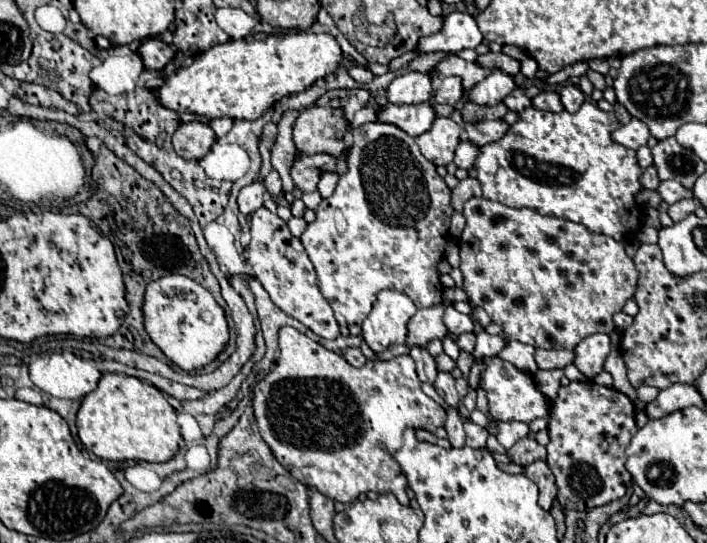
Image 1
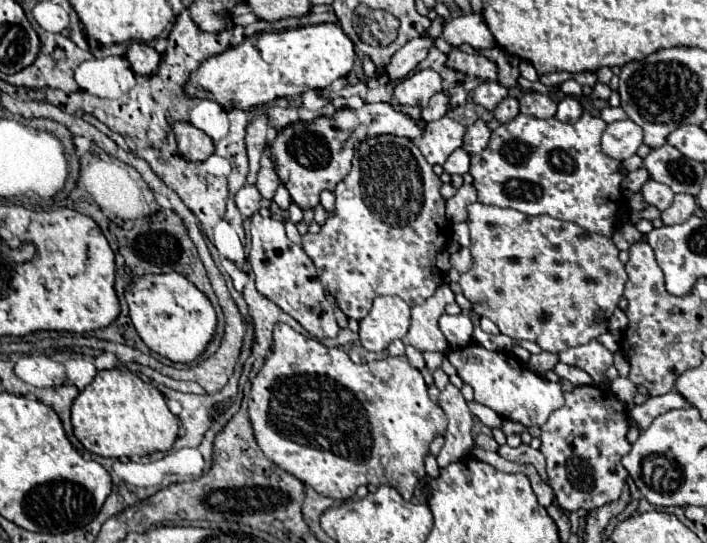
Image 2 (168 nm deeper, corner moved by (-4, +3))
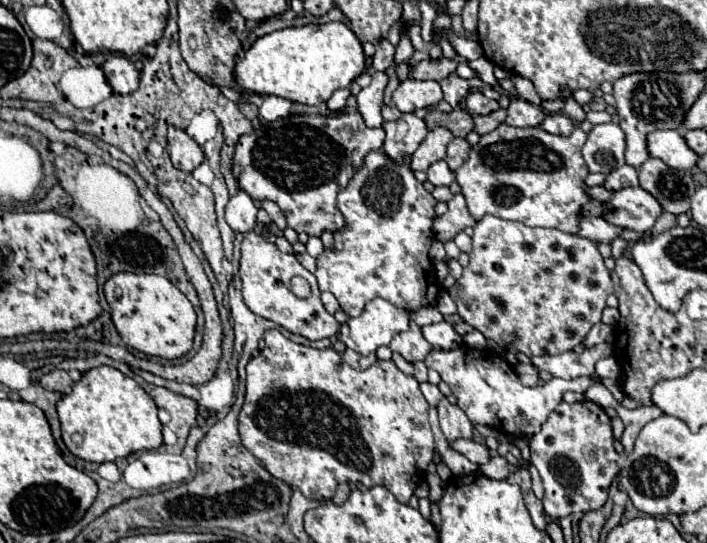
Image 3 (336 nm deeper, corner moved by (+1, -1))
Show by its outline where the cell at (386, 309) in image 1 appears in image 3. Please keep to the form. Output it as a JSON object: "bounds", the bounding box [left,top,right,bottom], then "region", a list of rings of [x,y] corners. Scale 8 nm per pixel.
{"bounds":[340,298,410,356],"region":[[[374,298],[366,304],[364,312],[350,318],[340,328],[340,340],[354,352],[368,356],[380,346],[388,346],[390,340],[408,330],[410,314],[392,306],[384,298]]]}

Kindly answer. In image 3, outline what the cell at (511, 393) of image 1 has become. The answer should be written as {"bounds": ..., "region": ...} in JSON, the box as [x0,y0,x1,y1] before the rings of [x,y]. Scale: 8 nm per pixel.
{"bounds":[424,346,592,436],"region":[[[460,346],[456,350],[432,350],[424,364],[434,368],[452,388],[452,392],[458,396],[458,406],[466,412],[472,424],[486,424],[510,436],[536,434],[536,430],[540,430],[540,426],[546,422],[548,414],[562,402],[562,394],[566,390],[584,394],[588,386],[592,386],[590,378],[552,378],[544,386],[530,388],[520,382],[506,356],[490,350],[474,350],[468,346]]]}

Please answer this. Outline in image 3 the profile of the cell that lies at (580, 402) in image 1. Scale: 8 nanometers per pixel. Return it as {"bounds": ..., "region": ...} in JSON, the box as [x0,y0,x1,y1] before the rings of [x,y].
{"bounds":[530,402,620,520],"region":[[[560,402],[538,434],[530,440],[530,462],[538,468],[544,484],[544,512],[558,520],[574,512],[590,512],[604,506],[608,488],[620,472],[614,450],[612,422],[596,402]]]}

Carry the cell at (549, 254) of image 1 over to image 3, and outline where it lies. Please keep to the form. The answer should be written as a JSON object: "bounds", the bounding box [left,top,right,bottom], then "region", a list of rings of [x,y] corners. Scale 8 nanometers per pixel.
{"bounds":[450,216,614,356],"region":[[[484,216],[476,222],[470,264],[464,268],[462,278],[450,288],[450,296],[464,322],[480,330],[486,338],[492,338],[504,350],[528,356],[558,356],[578,346],[592,326],[602,320],[606,298],[612,292],[614,282],[592,240],[556,228],[530,228],[522,222],[510,222],[496,216]]]}

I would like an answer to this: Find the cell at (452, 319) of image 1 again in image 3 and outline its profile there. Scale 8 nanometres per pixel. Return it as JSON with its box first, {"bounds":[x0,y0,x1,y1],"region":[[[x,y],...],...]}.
{"bounds":[422,322,462,350],"region":[[[438,322],[422,328],[424,338],[436,348],[436,350],[452,350],[456,346],[462,346],[462,336],[454,330],[450,322]]]}

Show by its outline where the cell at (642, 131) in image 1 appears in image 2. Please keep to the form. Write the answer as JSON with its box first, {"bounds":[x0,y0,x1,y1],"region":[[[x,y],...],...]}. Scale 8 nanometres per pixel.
{"bounds":[601,120,643,160],"region":[[[633,120],[607,124],[601,136],[601,152],[613,160],[625,160],[637,152],[643,142],[643,130]]]}

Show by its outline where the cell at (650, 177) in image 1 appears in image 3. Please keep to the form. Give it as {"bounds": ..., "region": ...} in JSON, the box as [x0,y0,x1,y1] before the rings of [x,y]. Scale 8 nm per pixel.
{"bounds":[588,186,614,202],"region":[[[594,186],[594,188],[588,190],[588,196],[598,200],[598,202],[608,202],[612,198],[612,194],[614,194],[614,190],[608,190],[604,186]]]}

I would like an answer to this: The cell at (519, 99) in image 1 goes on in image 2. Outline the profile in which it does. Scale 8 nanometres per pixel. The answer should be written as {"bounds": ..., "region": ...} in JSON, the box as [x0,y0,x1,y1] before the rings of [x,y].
{"bounds":[493,98,519,124],"region":[[[505,98],[505,100],[493,110],[493,116],[495,116],[501,124],[513,120],[517,114],[519,114],[519,102],[517,102],[515,98]]]}

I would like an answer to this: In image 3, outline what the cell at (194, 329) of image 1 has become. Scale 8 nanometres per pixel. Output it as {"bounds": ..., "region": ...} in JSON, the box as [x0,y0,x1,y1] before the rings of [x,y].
{"bounds":[104,272,196,360],"region":[[[120,272],[106,282],[104,294],[112,306],[112,322],[130,348],[164,360],[182,358],[192,348],[196,334],[194,306],[166,276]]]}

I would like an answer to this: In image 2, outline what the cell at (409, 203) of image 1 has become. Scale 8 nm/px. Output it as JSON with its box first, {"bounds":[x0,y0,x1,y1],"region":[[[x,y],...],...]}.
{"bounds":[303,136,451,320],"region":[[[377,136],[361,142],[351,172],[335,188],[335,216],[329,216],[317,234],[303,236],[303,250],[313,260],[323,288],[337,298],[347,318],[363,320],[373,298],[381,294],[399,296],[409,306],[435,294],[441,282],[435,256],[451,238],[441,186],[409,138]]]}

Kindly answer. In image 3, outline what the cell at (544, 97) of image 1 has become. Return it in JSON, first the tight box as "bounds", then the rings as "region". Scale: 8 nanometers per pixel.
{"bounds":[506,98,544,126],"region":[[[522,98],[510,100],[506,124],[510,126],[540,126],[544,120],[544,112],[540,106],[534,106]]]}

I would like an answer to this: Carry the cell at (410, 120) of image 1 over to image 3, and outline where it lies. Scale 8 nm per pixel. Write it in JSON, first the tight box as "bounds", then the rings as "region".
{"bounds":[234,112,384,236],"region":[[[342,112],[338,116],[316,116],[316,114],[294,114],[286,120],[264,124],[260,130],[240,136],[234,154],[234,174],[244,192],[254,200],[274,200],[286,216],[286,222],[296,232],[320,236],[324,228],[336,232],[344,226],[344,218],[336,208],[336,194],[344,190],[352,174],[362,166],[364,156],[370,150],[380,150],[384,144],[384,128],[368,128],[360,112]]]}

